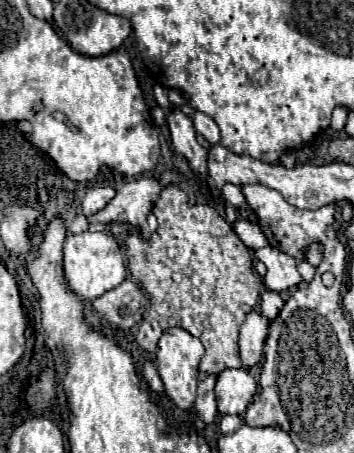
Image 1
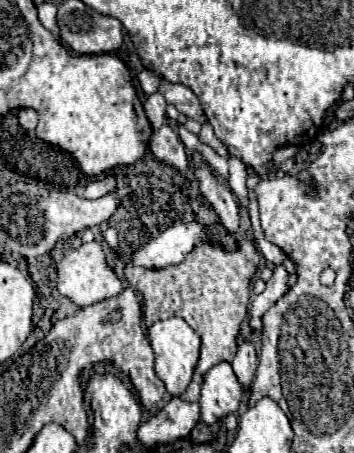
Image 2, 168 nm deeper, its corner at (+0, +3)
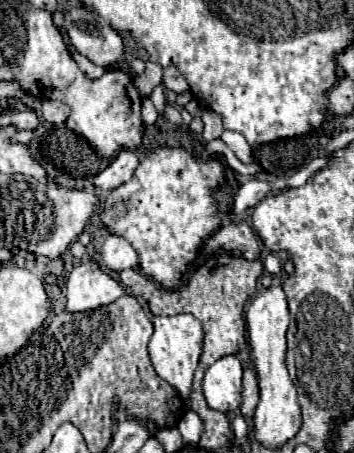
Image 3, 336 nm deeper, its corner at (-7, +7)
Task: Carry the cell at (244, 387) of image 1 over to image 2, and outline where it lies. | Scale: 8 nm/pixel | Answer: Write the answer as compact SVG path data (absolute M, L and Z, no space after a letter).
M220 362L210 368L202 382L200 392L200 422L214 424L220 418L238 412L242 400L242 386L236 380L236 374L228 362Z

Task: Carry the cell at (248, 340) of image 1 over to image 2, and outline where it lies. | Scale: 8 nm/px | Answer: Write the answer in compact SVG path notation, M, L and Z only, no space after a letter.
M242 342L238 346L238 354L232 360L232 368L234 368L242 388L248 390L252 386L252 380L254 380L256 368L258 368L258 356L256 356L256 350L250 342Z

